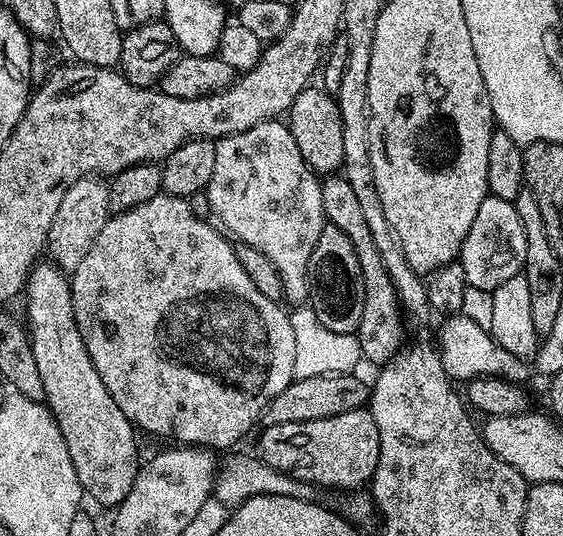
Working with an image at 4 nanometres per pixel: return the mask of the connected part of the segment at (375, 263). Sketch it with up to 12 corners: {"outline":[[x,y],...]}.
{"outline":[[344,174],[322,182],[323,209],[363,269],[362,356],[397,358],[406,320]]}

